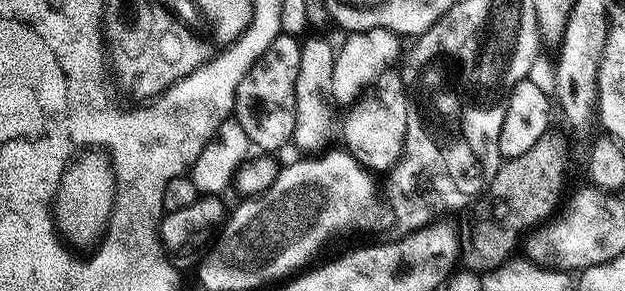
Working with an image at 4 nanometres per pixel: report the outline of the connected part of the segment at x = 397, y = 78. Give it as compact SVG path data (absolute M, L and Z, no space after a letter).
M390 68L373 81L345 114L345 123L340 123L339 134L345 137L344 149L370 172L388 172L401 158L407 136L407 112L409 101L400 73Z

